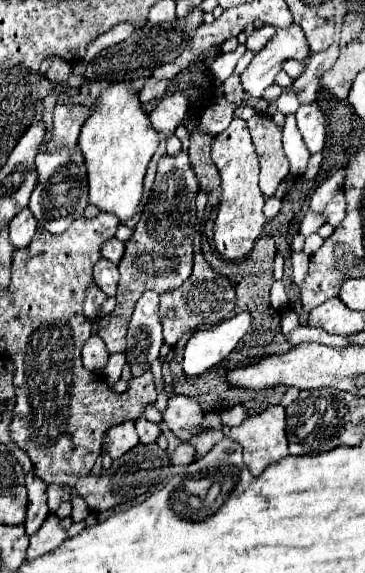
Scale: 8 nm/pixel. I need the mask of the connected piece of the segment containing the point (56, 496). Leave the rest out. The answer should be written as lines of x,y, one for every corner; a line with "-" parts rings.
48,484
48,486
46,486
46,496
48,496
48,506
50,506
50,510
56,512
56,508
60,506
60,502
70,500
70,490
68,490
68,486

